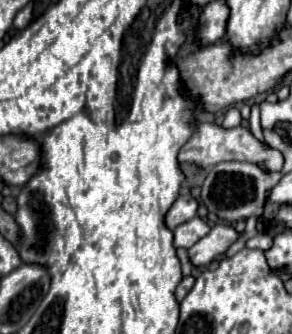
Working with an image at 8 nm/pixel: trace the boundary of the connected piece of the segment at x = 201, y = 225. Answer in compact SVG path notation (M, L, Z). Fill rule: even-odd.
M196 216L196 218L180 224L174 230L174 246L176 248L190 248L192 244L196 244L208 232L210 232L210 226L200 216Z

